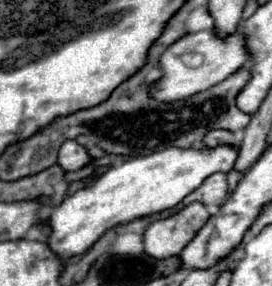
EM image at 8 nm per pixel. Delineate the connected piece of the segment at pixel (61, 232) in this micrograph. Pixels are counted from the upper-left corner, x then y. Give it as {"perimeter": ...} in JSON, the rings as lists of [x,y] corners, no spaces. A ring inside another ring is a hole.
{"perimeter":[[[220,144],[216,148],[166,148],[154,152],[150,156],[130,158],[122,164],[112,166],[108,172],[98,176],[94,186],[86,186],[72,196],[66,196],[60,206],[50,210],[48,222],[52,226],[52,234],[48,238],[48,246],[60,258],[84,254],[106,230],[128,224],[132,220],[160,214],[178,206],[190,192],[202,186],[202,182],[214,172],[230,172],[240,146],[236,144]]]}

